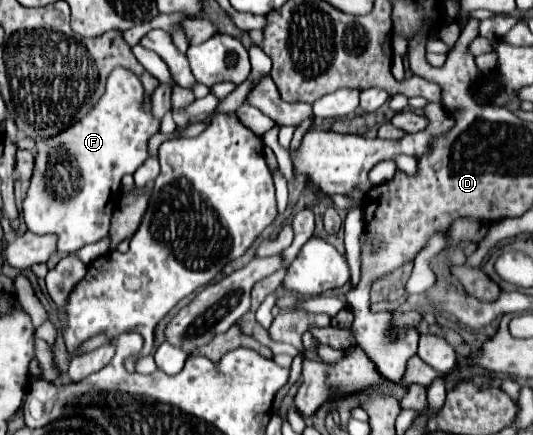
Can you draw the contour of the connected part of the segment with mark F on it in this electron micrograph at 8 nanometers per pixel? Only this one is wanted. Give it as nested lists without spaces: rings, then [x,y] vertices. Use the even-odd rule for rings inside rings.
[[[114,68],[104,96],[90,112],[52,138],[32,140],[34,172],[22,202],[22,216],[30,232],[56,234],[56,250],[70,254],[108,234],[110,214],[118,204],[120,180],[148,158],[148,140],[160,132],[160,120],[144,110],[146,92],[140,78],[126,68]]]

